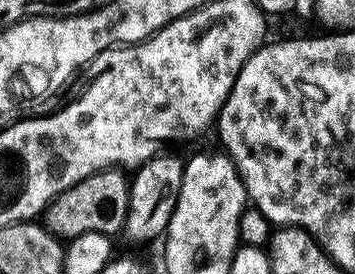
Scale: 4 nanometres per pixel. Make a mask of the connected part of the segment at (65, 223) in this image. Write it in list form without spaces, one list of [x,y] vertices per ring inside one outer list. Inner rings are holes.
[[[120,168],[99,170],[96,174],[86,176],[86,180],[74,184],[52,201],[51,209],[56,210],[57,214],[57,218],[48,222],[52,233],[64,240],[77,238],[86,232],[119,235],[123,231],[124,221],[128,219],[129,185],[129,175]]]

